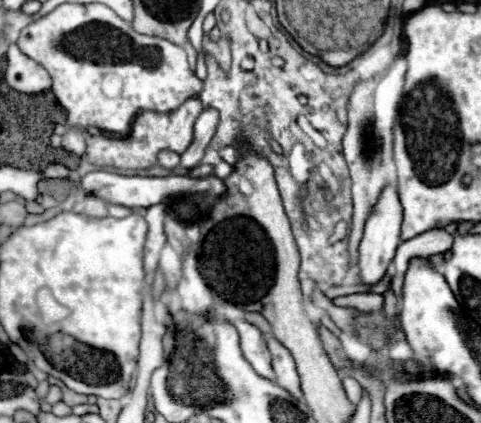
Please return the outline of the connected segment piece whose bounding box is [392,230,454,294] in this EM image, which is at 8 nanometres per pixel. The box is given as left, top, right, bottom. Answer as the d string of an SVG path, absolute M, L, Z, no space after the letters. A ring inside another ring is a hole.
M428 230L424 234L418 234L406 242L402 242L396 250L394 256L394 278L392 278L392 290L400 294L402 282L404 282L404 272L408 268L410 258L414 256L434 256L434 254L444 254L452 248L452 236L446 234L446 230Z

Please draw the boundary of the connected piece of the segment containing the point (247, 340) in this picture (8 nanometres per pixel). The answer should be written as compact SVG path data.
M236 320L234 326L240 332L240 346L242 346L244 358L252 364L252 368L260 376L274 380L274 370L272 370L272 364L270 364L270 352L266 348L262 332L256 326L252 326L248 322L240 322L240 320Z

